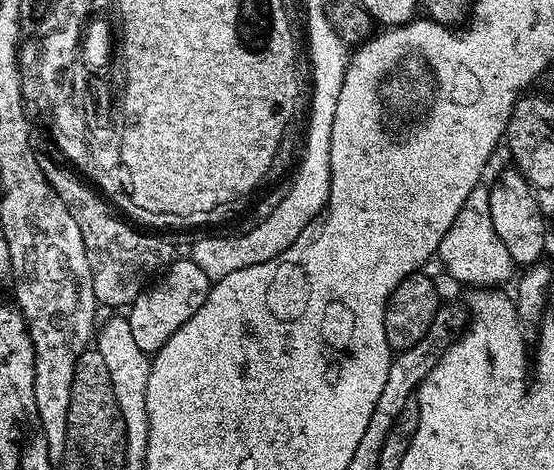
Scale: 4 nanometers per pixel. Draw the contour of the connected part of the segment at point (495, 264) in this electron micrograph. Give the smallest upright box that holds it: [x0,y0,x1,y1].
[439,186,514,289]

